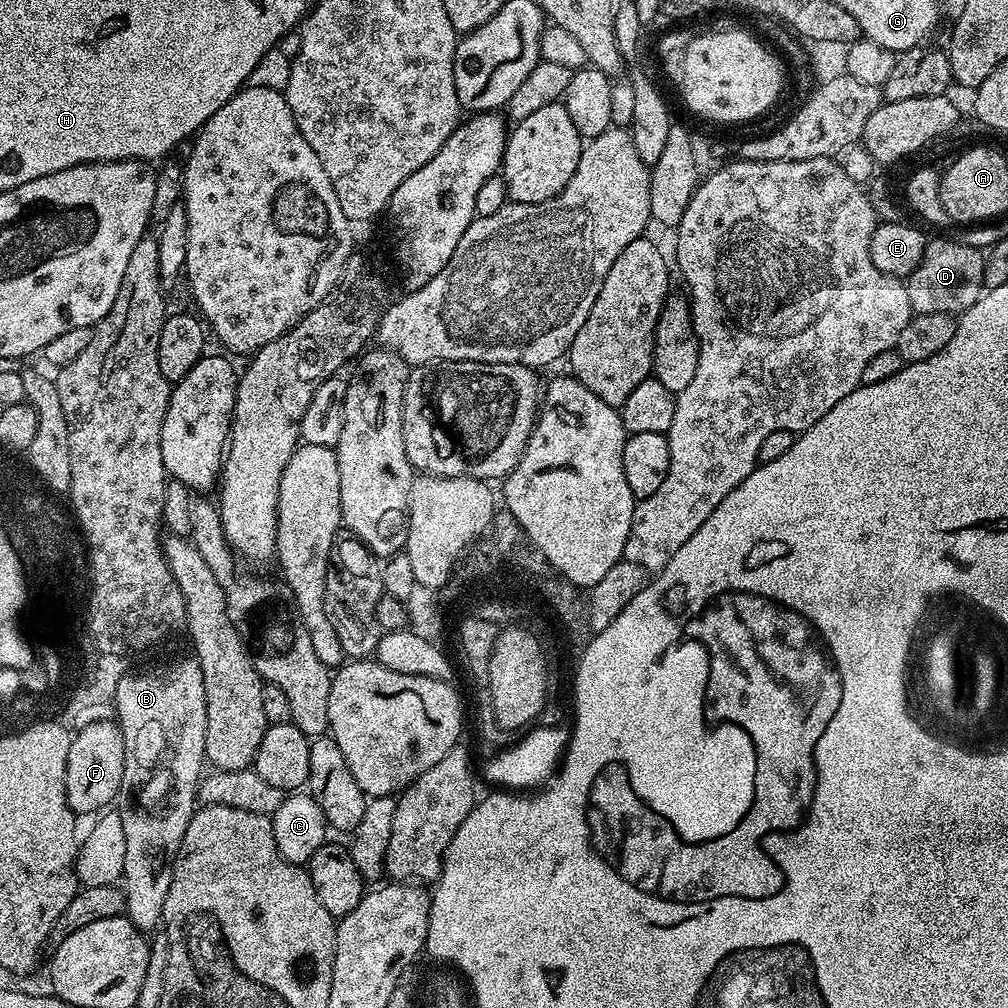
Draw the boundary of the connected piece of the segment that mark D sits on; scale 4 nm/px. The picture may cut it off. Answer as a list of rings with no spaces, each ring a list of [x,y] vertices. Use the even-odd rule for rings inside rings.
[[[932,240],[924,245],[922,262],[906,277],[910,306],[917,316],[922,314],[959,314],[964,312],[985,291],[984,287],[985,253],[979,252],[972,244],[960,240]]]

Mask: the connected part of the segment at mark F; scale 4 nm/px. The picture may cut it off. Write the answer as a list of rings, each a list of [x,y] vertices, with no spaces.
[[[115,719],[92,722],[85,729],[77,731],[70,742],[70,754],[66,758],[66,798],[73,812],[96,812],[107,809],[108,804],[117,799],[122,786],[122,770],[124,769],[124,739],[119,723]]]

